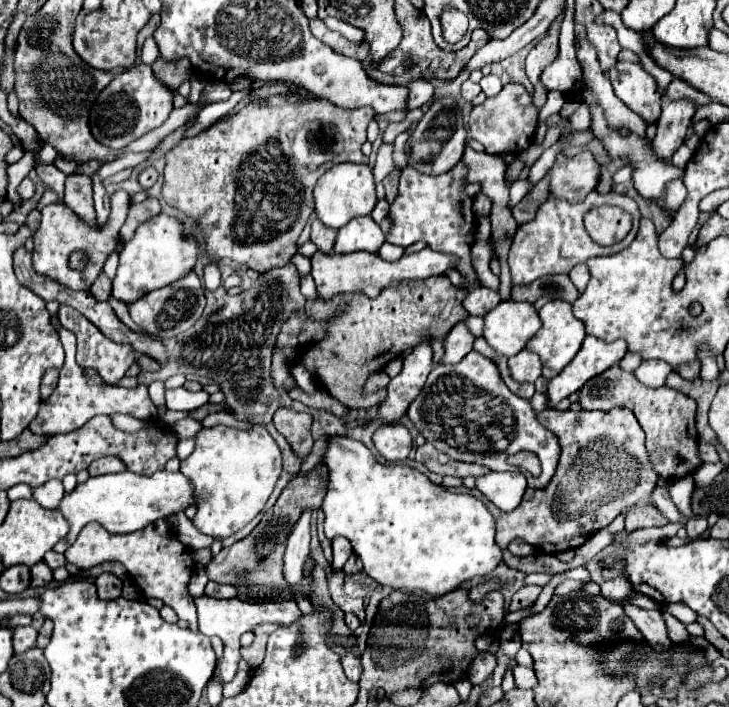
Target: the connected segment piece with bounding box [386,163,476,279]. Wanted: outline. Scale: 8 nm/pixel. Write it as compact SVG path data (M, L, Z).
M458 163L454 169L442 175L422 175L414 167L406 167L400 177L398 197L394 205L390 207L390 217L394 221L394 227L390 235L386 237L388 243L408 247L416 241L426 241L428 247L440 253L450 253L460 257L460 273L466 279L474 279L476 273L470 265L470 247L474 243L474 237L470 233L474 225L474 213L472 213L472 197L464 193L464 179L466 167Z

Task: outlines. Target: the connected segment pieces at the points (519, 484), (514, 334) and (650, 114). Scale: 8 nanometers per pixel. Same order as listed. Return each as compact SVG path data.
M504 471L504 473L488 473L476 479L476 487L482 491L486 499L490 499L498 509L512 511L520 505L520 497L524 497L526 477L520 471Z
M508 299L500 301L500 305L484 315L484 339L504 357L522 351L538 329L540 317L532 303L516 303Z
M620 61L610 73L614 93L626 107L638 113L648 125L656 123L660 117L662 97L656 89L656 81L652 75L644 73L640 63Z

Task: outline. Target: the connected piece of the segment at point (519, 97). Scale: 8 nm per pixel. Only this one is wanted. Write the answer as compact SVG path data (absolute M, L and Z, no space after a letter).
M506 83L498 93L498 97L486 99L482 105L472 109L470 133L476 141L480 141L486 147L486 153L518 155L522 149L526 149L532 143L536 131L536 119L538 119L538 109L534 107L530 93L518 83Z

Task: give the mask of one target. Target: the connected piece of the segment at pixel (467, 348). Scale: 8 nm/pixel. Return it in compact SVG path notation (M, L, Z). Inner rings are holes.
M458 323L448 333L448 337L444 337L442 363L446 363L446 365L458 363L462 357L466 357L472 351L472 343L474 343L474 335L470 333L470 329L464 323Z

